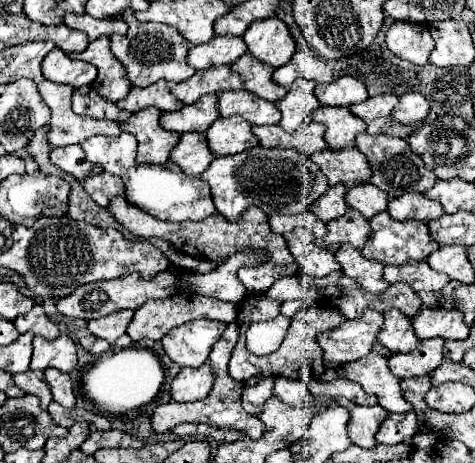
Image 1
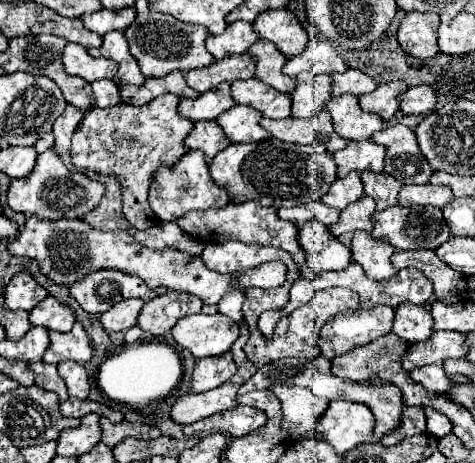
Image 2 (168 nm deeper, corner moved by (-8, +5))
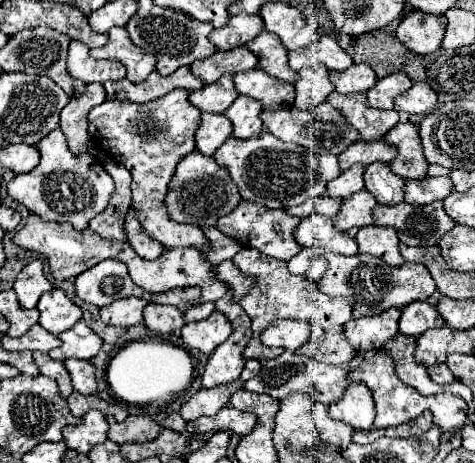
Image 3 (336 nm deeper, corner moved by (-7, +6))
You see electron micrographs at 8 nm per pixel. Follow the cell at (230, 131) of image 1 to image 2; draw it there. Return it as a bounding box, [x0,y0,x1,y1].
[218,106,270,144]

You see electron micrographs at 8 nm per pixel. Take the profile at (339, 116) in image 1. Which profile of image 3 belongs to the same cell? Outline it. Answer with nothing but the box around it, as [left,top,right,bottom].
[327,93,399,141]

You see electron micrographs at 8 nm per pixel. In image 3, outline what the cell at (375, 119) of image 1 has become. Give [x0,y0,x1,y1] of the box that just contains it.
[367,71,413,109]

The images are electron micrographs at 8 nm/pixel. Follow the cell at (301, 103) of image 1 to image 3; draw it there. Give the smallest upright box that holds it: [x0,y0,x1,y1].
[295,65,335,111]

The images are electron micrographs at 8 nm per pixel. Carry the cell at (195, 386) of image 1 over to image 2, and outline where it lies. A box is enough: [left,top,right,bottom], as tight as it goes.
[190,352,236,392]

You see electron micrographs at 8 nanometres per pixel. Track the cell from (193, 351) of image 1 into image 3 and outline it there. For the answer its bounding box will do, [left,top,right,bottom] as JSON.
[181,311,231,353]

